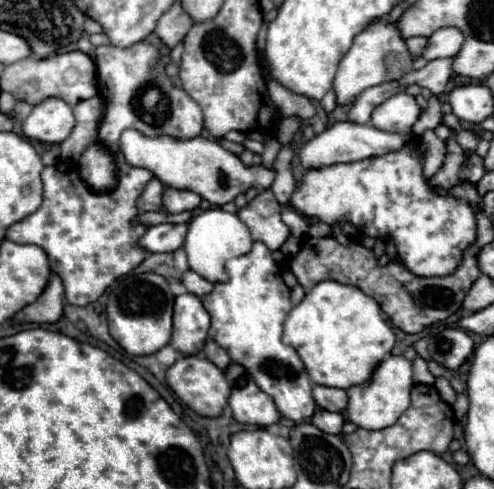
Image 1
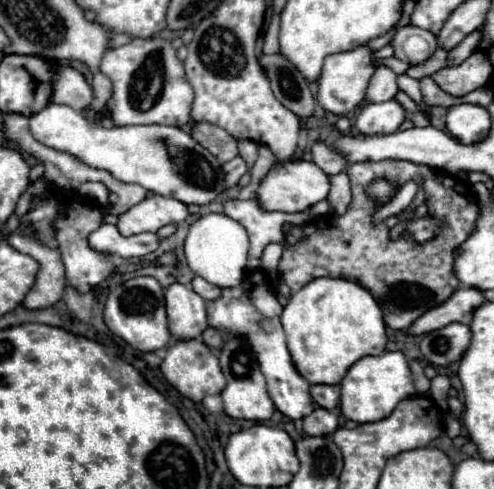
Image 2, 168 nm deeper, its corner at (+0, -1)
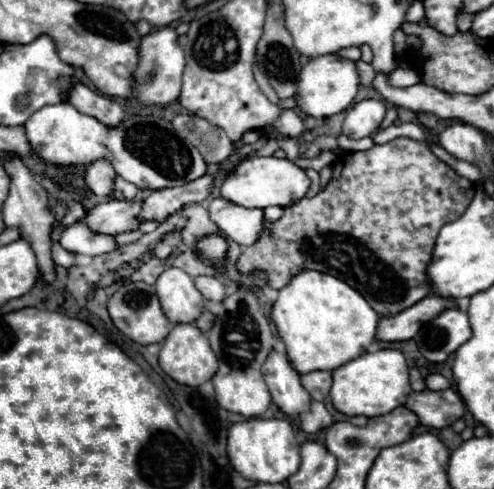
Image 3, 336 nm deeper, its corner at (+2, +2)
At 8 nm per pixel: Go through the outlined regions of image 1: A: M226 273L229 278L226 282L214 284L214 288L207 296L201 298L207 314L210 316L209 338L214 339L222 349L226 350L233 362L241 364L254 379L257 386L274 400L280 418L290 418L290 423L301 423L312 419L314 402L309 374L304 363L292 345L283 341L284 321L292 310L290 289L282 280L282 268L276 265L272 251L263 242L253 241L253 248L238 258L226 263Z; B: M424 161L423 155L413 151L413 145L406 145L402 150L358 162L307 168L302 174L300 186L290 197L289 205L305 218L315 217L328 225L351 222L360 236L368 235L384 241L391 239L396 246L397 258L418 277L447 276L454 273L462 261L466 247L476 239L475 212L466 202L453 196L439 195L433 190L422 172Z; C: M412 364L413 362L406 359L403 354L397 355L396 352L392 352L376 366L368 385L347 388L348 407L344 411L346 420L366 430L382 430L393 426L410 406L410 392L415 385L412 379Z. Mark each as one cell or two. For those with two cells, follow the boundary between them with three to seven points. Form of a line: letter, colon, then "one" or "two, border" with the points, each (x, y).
A: one
B: one
C: one

